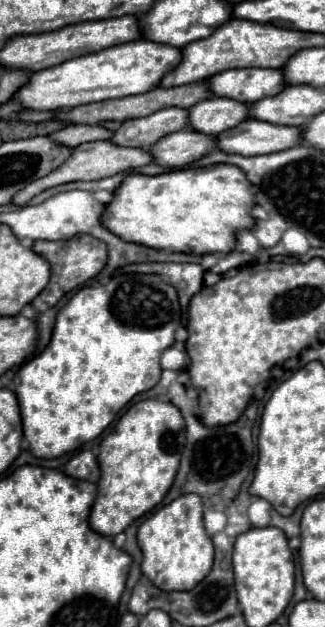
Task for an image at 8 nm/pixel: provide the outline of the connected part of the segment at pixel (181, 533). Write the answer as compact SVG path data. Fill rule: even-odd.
M185 494L155 510L137 530L143 552L143 574L161 590L191 590L213 566L213 542L203 526L203 502L199 494Z

